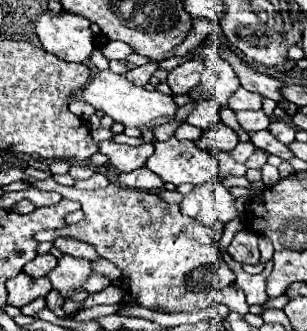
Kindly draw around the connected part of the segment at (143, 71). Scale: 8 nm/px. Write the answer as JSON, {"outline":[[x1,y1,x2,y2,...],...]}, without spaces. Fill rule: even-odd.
{"outline":[[144,64,144,66,138,66,138,68,130,68,124,76,130,80,130,82,136,82,136,86,144,86,148,80,150,80,150,76,154,74,154,68,156,68,156,64]]}

